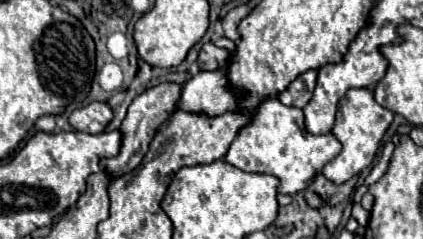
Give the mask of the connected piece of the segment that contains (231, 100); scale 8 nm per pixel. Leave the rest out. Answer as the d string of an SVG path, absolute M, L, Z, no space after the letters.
M226 61L214 71L200 71L192 79L188 79L182 85L182 93L176 103L176 109L186 113L200 113L208 117L218 117L236 109L238 101L246 97L246 91L242 93L232 91L226 79L228 67L230 63Z

